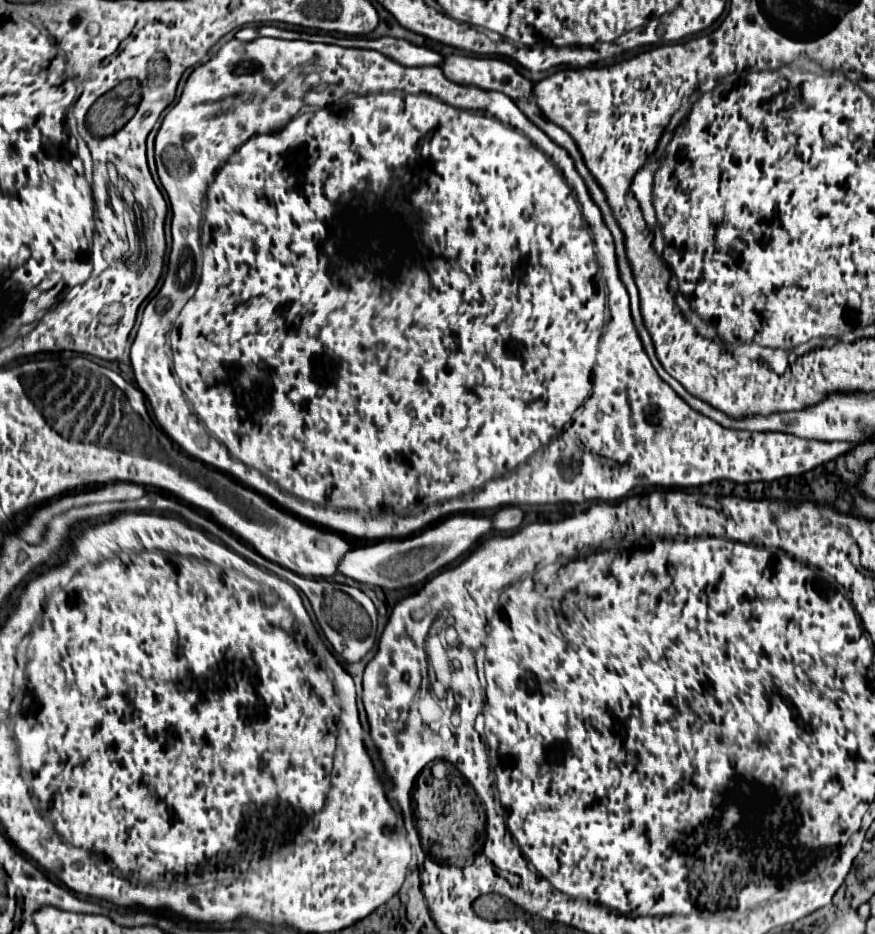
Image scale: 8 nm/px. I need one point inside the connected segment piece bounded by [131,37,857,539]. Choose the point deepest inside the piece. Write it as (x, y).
(324, 365)

